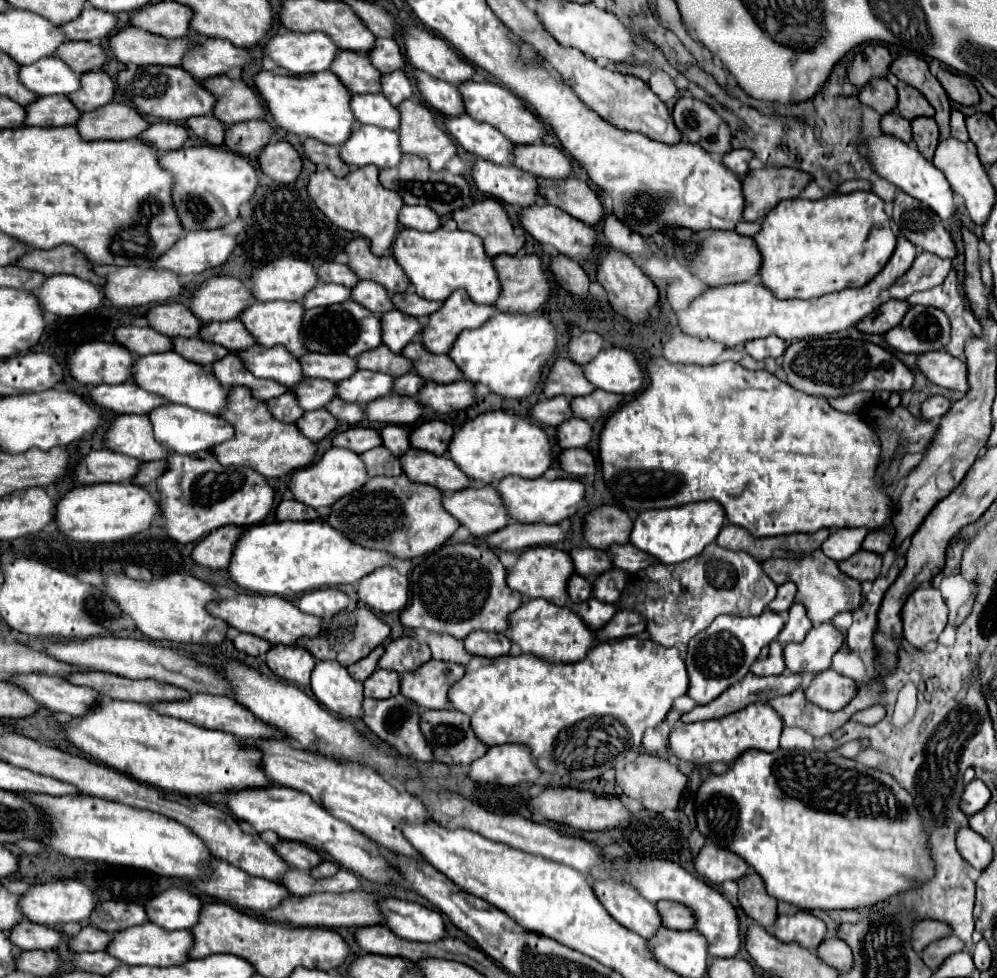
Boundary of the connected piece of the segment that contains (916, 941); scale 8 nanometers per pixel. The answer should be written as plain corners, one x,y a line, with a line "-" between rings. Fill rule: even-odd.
922,919
916,921
912,925
912,949
916,949
916,953
920,953
926,945
930,945
932,941
950,935
950,927
946,923
940,921
932,921
932,919

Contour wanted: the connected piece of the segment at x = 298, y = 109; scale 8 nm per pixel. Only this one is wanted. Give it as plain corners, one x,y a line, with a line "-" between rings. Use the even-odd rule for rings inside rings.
260,71
254,77
254,83
262,99
266,101
274,121
290,133
314,137
318,141
338,147
352,135
352,129
358,125
350,109
352,93
348,93
348,89
340,83
340,79
330,71
320,71
312,75
292,75
286,71

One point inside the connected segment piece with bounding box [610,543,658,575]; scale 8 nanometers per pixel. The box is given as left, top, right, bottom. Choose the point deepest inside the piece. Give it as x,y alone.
627,557

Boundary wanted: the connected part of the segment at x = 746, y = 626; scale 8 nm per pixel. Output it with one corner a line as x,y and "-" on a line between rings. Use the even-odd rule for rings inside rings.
766,609
756,617
738,617
738,615
718,615
708,629
700,631
700,635
692,637
686,651
686,669
690,677
688,695
698,703
706,705
714,701
724,689
744,679
750,673
750,667
758,659
762,647
774,641
784,627
784,615

